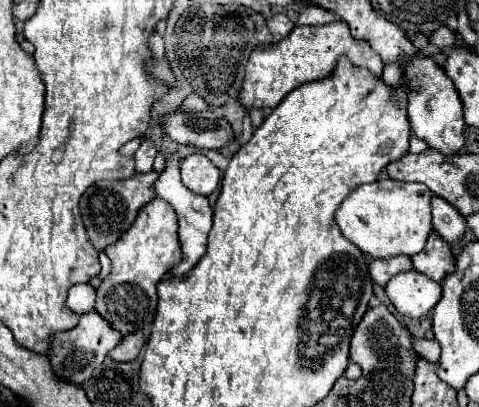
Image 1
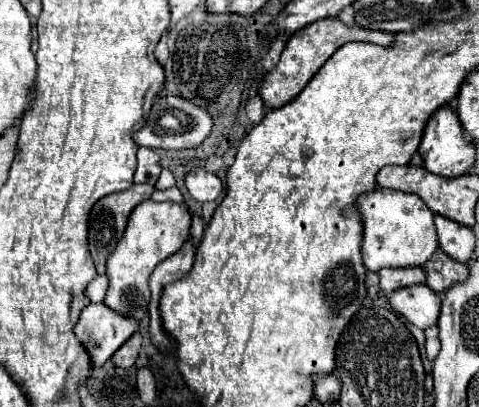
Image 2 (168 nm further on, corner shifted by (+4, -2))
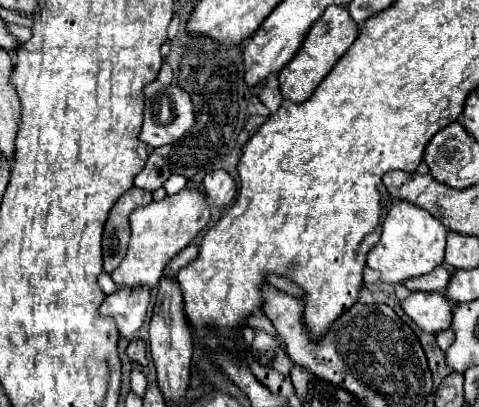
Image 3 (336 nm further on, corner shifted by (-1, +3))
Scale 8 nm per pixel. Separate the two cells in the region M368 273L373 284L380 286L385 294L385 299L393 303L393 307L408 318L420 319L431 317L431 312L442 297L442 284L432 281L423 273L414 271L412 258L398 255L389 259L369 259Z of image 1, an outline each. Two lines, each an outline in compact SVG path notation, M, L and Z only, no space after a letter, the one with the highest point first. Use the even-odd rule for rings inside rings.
M403 255L389 259L369 259L368 262L368 273L373 284L382 289L394 275L412 270L414 270L412 258Z
M406 271L394 275L385 285L385 299L408 318L431 317L431 312L442 297L442 284L432 281L418 271Z

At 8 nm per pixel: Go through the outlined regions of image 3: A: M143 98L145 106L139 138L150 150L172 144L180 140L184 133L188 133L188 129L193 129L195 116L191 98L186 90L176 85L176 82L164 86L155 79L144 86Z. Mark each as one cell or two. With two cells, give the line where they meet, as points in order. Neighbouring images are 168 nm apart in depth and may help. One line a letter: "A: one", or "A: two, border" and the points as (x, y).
A: one

